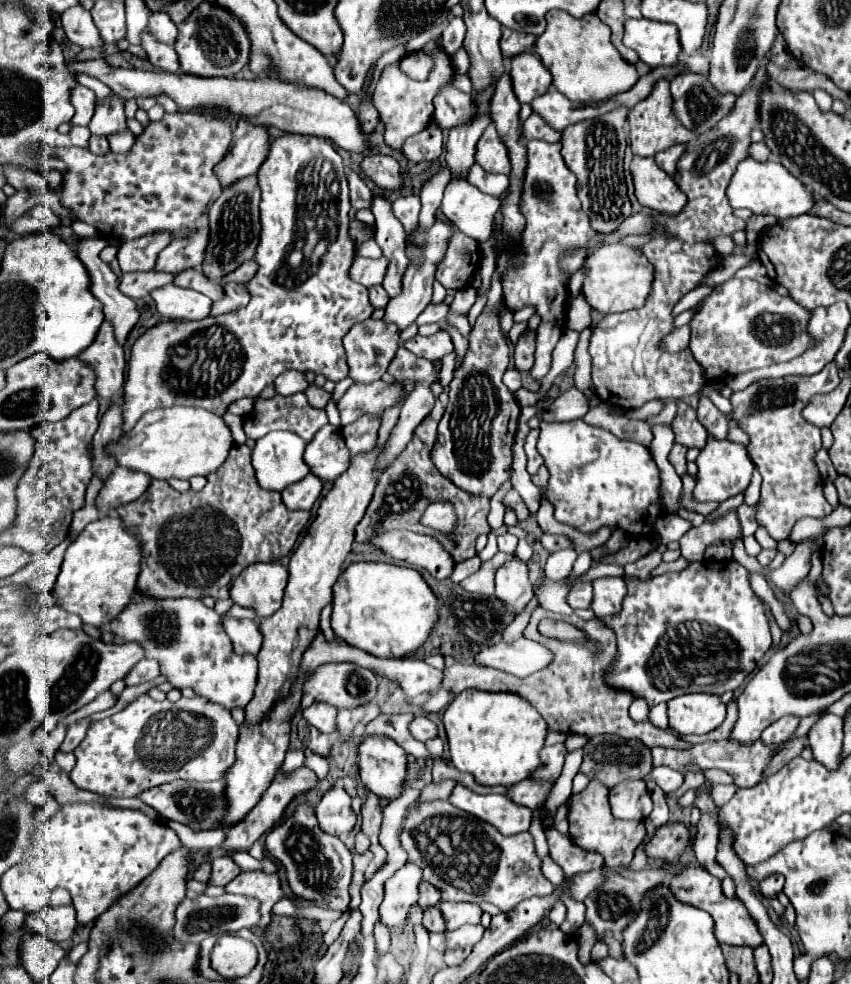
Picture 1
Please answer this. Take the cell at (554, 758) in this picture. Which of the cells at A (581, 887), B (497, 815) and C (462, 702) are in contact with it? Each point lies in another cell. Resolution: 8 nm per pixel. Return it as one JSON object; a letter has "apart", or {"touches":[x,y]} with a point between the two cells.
{"A":"apart","B":"apart","C":{"touches":[539,762]}}

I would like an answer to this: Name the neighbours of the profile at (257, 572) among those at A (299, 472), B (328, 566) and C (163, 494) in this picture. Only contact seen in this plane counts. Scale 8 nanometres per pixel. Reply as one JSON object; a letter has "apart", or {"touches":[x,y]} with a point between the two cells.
{"A":"apart","B":{"touches":[282,597]},"C":{"touches":[247,566]}}

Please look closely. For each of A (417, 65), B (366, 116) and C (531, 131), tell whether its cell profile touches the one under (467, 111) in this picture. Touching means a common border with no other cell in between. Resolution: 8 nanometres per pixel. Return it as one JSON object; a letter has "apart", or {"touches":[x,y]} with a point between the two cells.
{"A":"apart","B":"apart","C":"apart"}

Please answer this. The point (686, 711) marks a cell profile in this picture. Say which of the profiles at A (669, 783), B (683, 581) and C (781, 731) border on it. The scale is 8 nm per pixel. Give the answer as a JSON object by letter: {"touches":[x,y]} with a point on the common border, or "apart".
{"A":"apart","B":{"touches":[694,692]},"C":"apart"}

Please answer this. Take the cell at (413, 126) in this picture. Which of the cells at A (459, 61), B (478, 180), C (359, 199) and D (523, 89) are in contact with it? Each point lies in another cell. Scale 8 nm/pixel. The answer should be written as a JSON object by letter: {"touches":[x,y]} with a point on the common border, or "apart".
{"A":{"touches":[451,62]},"B":"apart","C":"apart","D":"apart"}

